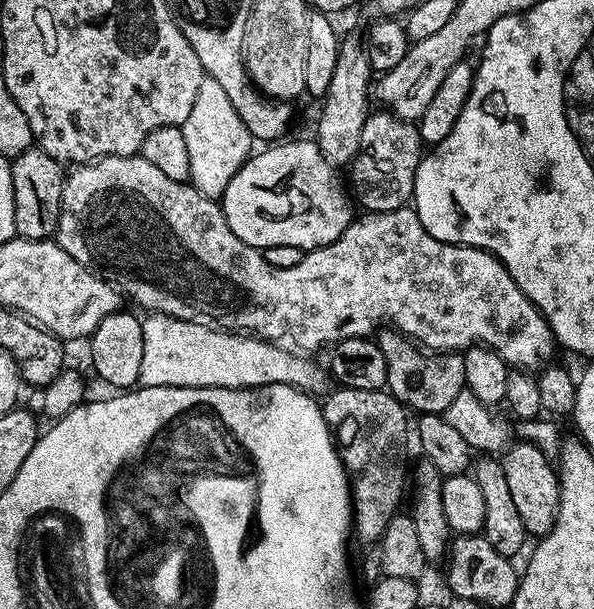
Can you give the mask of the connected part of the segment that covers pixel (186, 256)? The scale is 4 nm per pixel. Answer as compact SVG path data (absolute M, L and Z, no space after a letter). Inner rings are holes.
M141 154L128 157L104 157L94 160L92 163L79 163L71 171L74 172L71 175L69 172L65 176L66 184L62 190L56 242L72 258L80 261L80 265L94 271L101 279L107 279L109 283L113 283L127 296L130 294L140 306L147 307L145 309L147 312L172 315L177 319L187 319L189 323L205 321L223 331L245 333L264 339L268 343L286 344L302 353L314 353L310 351L324 346L325 343L327 345L336 344L342 339L351 339L352 337L365 339L373 336L383 325L389 325L393 330L400 331L403 335L409 335L423 348L434 353L462 353L472 347L486 347L490 351L496 352L511 368L525 369L530 373L545 368L553 360L550 358L553 357L554 351L556 352L556 340L546 323L546 318L538 312L536 305L524 294L520 285L516 285L516 281L512 281L505 265L492 252L482 251L479 247L462 247L459 243L436 241L436 237L432 237L432 233L428 233L428 229L424 229L413 206L397 207L391 211L366 211L359 214L336 241L323 247L317 247L314 251L305 252L300 265L292 265L292 269L276 269L272 265L268 265L265 254L259 248L240 241L240 237L236 237L236 233L232 233L221 206L215 200L198 191L189 182L172 181L172 177L168 177L162 170L156 169L156 165L152 165L152 161L142 158Z

